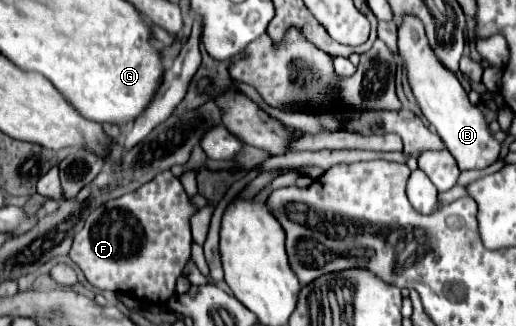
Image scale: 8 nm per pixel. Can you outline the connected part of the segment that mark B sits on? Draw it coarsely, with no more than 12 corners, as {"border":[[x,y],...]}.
{"border":[[416,17],[398,53],[424,117],[462,171],[500,157],[484,113]]}

